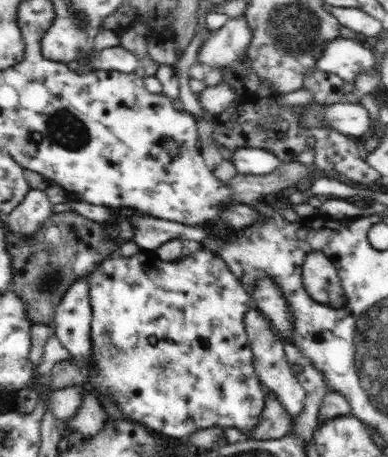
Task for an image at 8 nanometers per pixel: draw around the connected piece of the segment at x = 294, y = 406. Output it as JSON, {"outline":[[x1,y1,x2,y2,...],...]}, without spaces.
{"outline":[[251,308,245,315,245,329,247,332,248,341,250,342,250,349,253,355,253,364,256,373,259,375,262,384,266,384,279,401,285,407,285,410,291,414,293,419,293,426,291,426,291,433,296,425,298,414,301,414,304,409,304,402,306,397,306,390,301,386,297,380,293,369,287,362,284,342,281,341,273,332,271,324,267,323,267,317,263,318,259,314,259,309]]}

